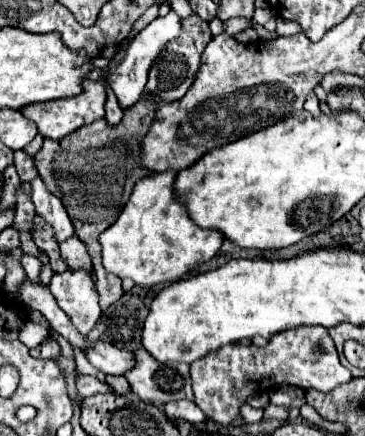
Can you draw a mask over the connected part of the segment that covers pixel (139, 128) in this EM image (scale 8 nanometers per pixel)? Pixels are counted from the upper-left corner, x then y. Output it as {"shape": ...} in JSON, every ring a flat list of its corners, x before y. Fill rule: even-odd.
{"shape":[[140,98,136,106,124,110,124,116,116,126,110,126,106,118,100,118,88,126,82,126,80,130,74,130,72,134,60,140,46,138,40,152,36,154,36,166,40,178,62,200,76,228,76,236,84,242,92,258,94,274,96,274,96,290,100,294,102,310,106,310,122,296,122,286,120,286,120,278,106,272,102,266,98,236,116,222,118,214,122,212,124,204,132,194,134,184,140,178,154,174,152,170,144,168,140,162,142,156,140,142,144,134,148,134,156,118,156,110,158,110,158,102,152,102,152,98]]}

